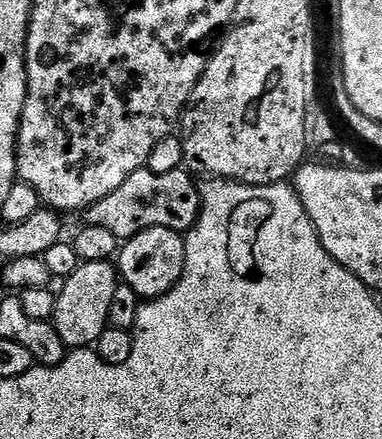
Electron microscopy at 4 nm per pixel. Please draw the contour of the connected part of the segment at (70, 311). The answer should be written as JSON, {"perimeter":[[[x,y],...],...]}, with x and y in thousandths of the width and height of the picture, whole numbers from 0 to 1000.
{"perimeter":[[[288,592],[217,597],[204,617],[165,640],[154,658],[139,743],[178,795],[243,790],[280,752],[291,702],[306,656],[314,649],[312,613]]]}

